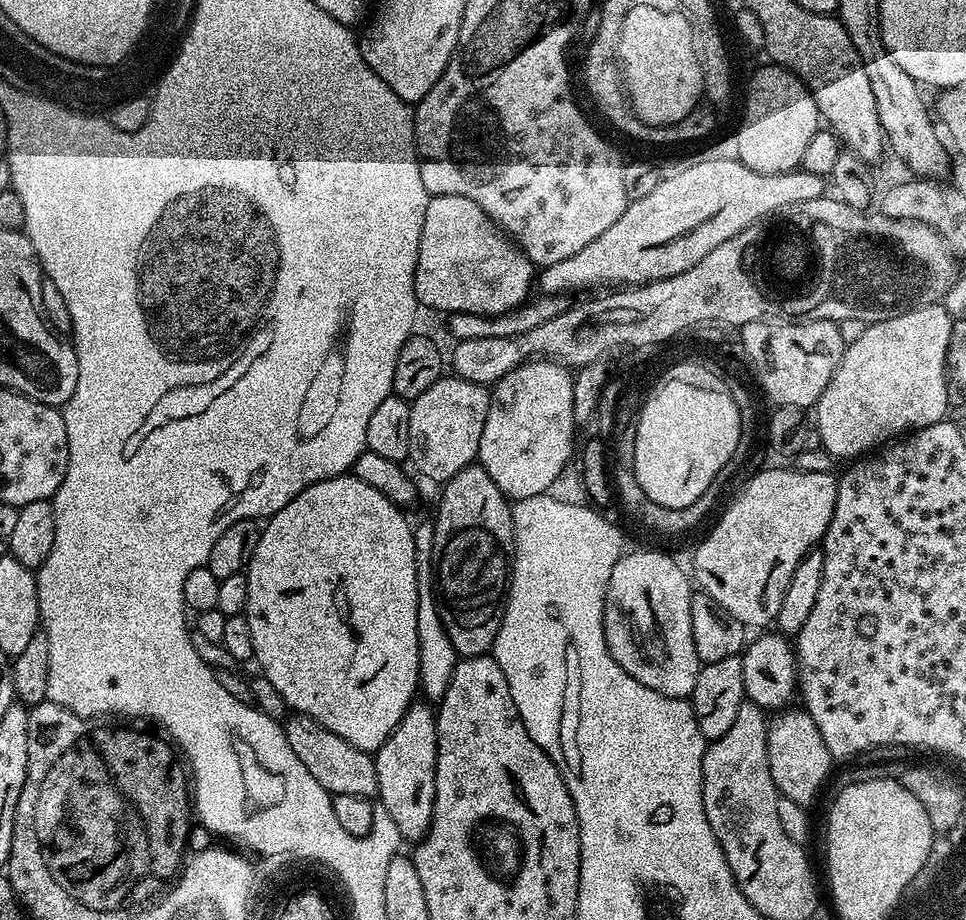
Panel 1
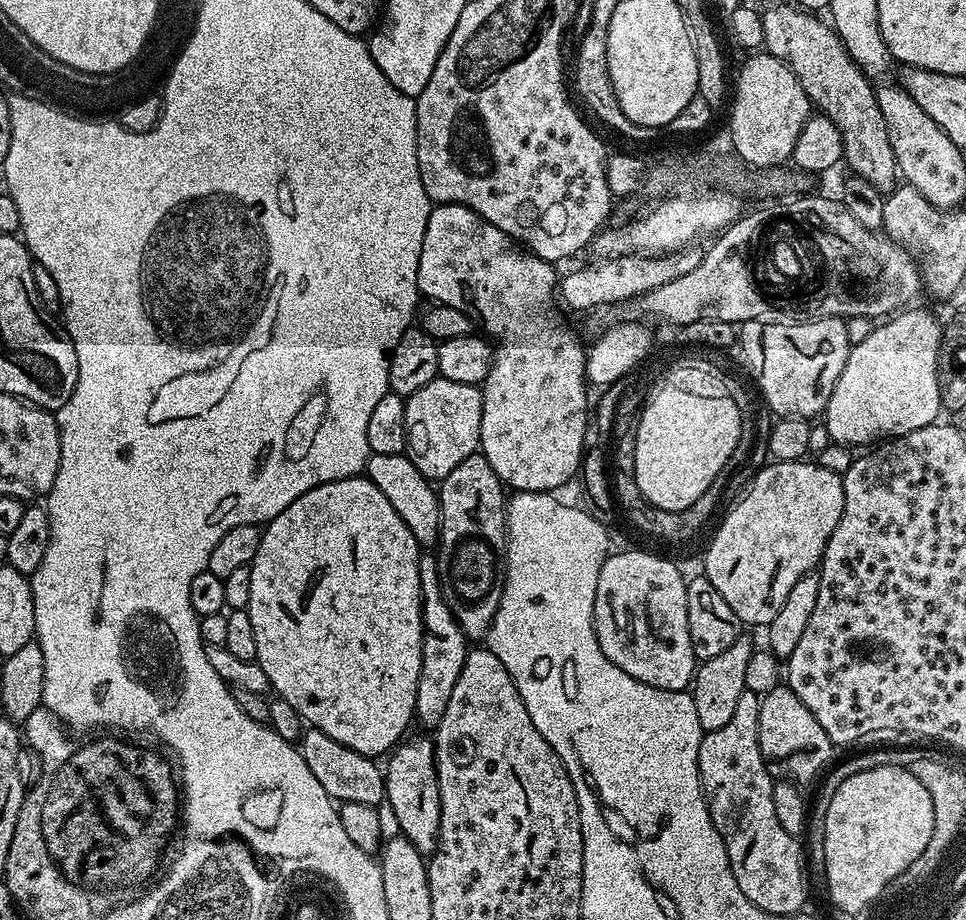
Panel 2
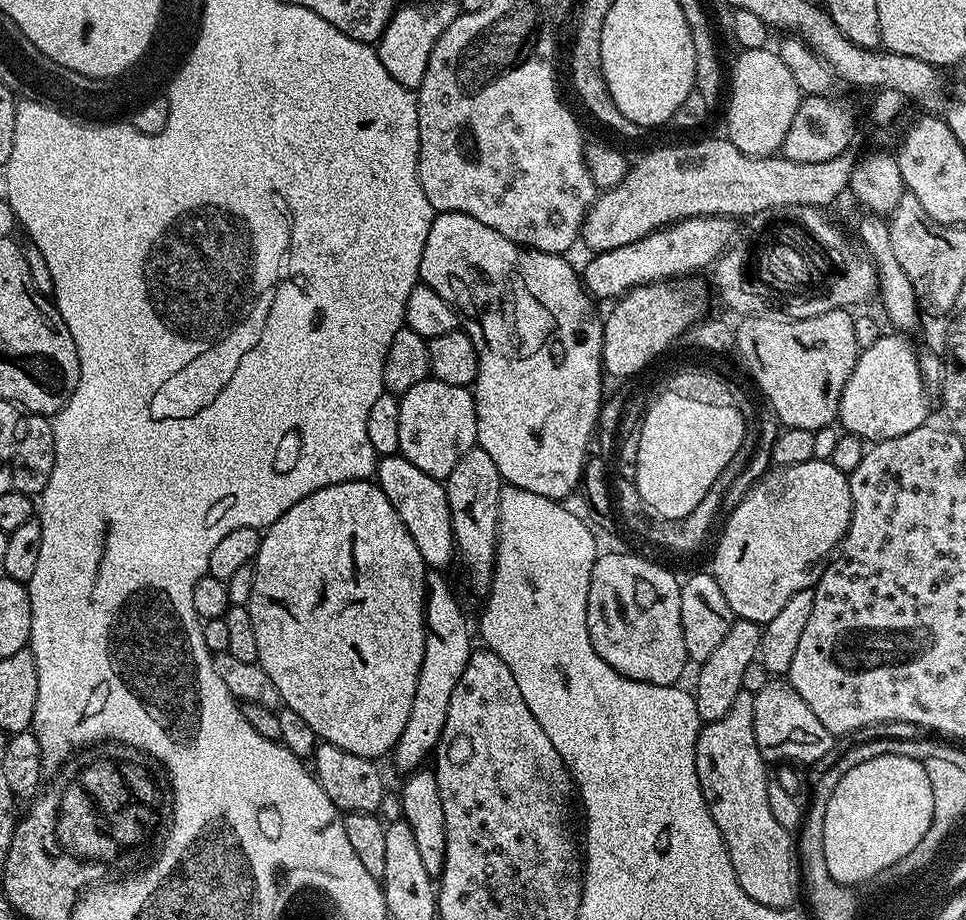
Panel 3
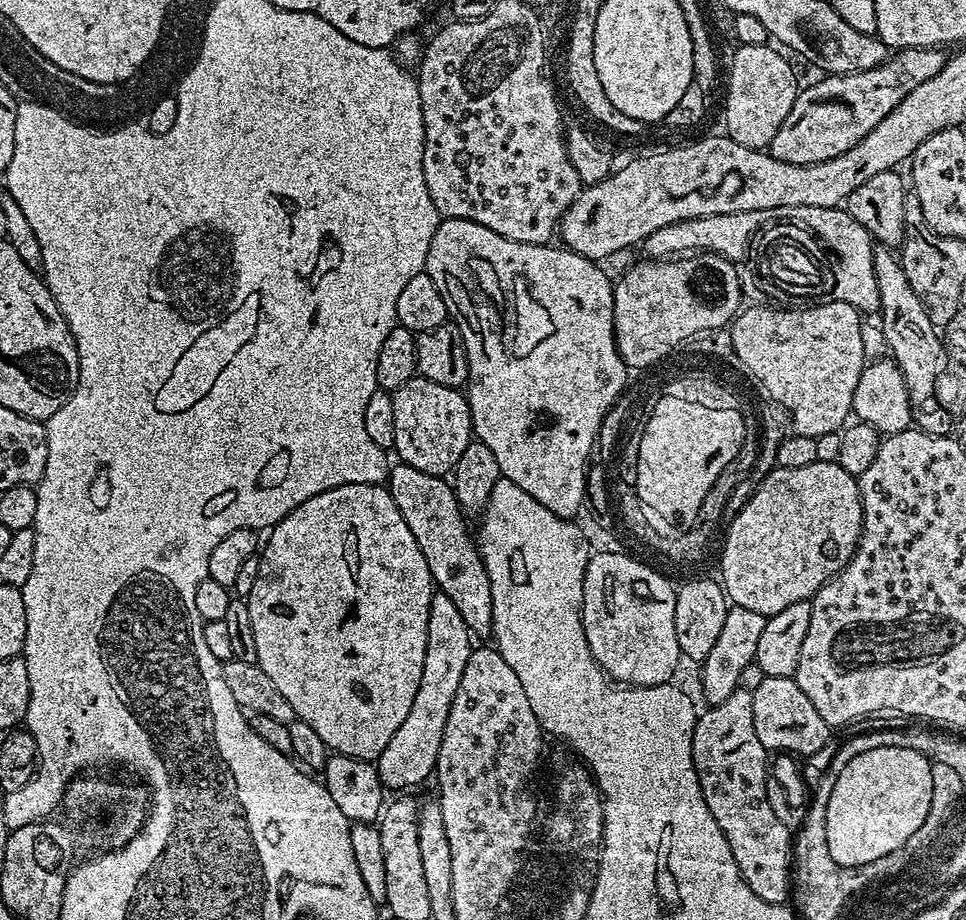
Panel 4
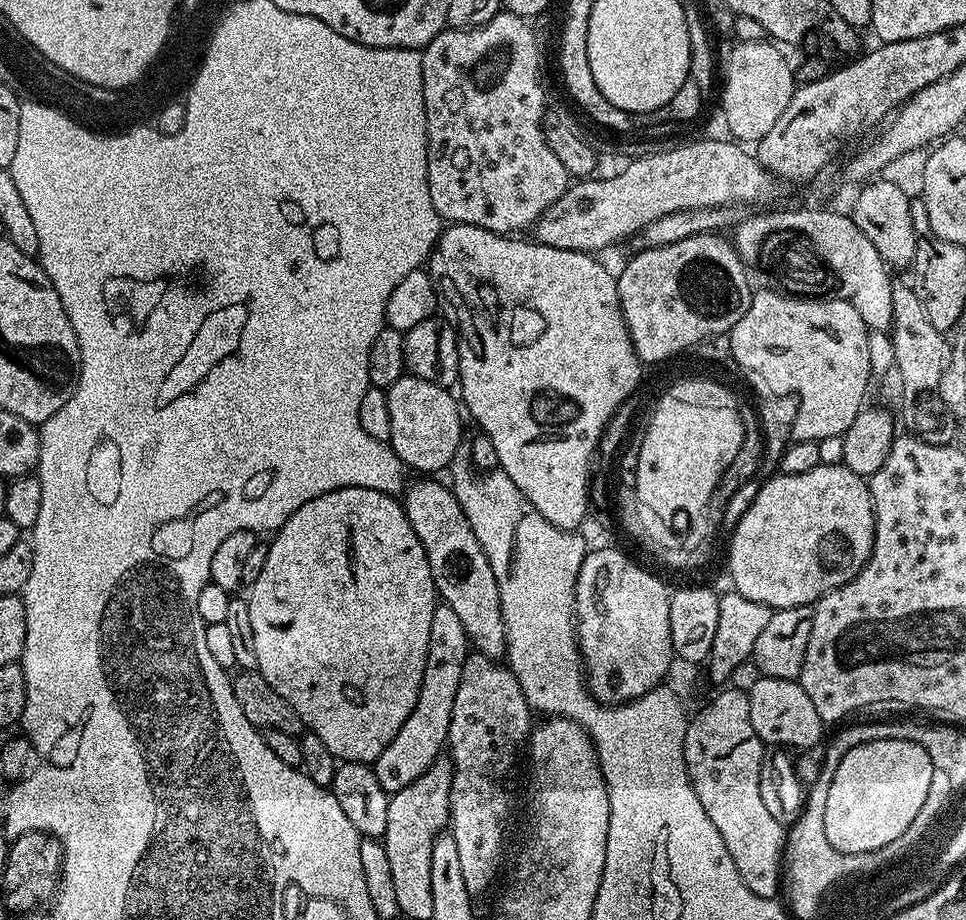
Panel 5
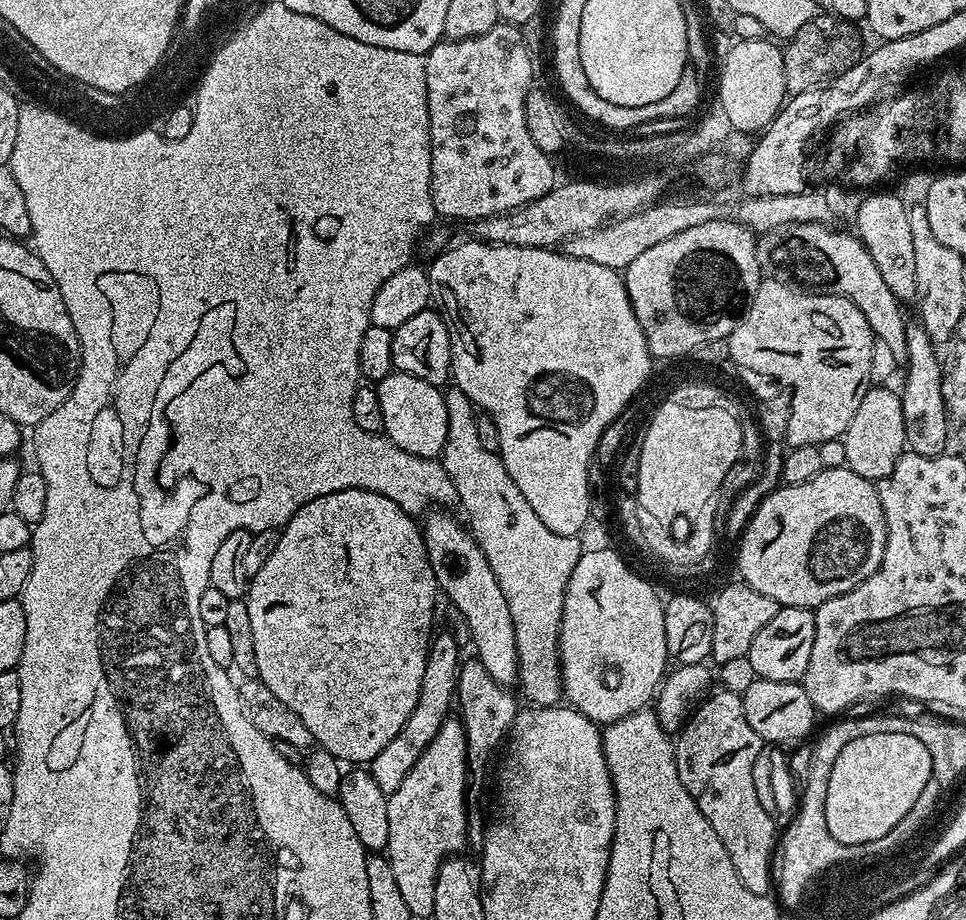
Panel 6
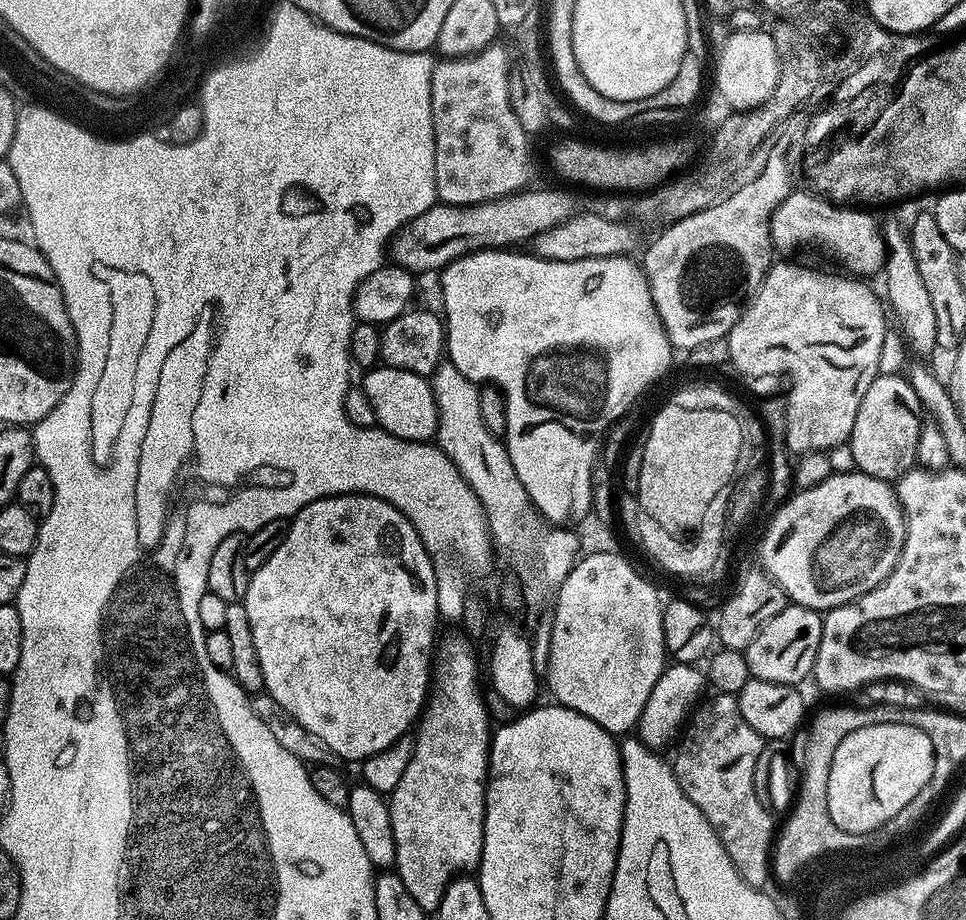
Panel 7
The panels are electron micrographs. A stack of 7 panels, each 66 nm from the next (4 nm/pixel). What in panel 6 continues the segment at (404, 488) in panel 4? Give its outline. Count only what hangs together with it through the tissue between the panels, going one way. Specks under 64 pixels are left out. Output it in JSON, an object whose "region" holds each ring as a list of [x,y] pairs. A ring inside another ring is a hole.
{"region":[[[432,510],[423,517],[422,531],[428,561],[439,591],[448,595],[453,606],[460,611],[459,619],[470,630],[471,647],[476,647],[475,659],[486,666],[496,682],[512,686],[520,675],[514,618],[510,618],[506,594],[502,586],[498,586],[498,578],[494,578],[494,570],[490,570],[490,562],[481,550],[480,543],[461,521],[460,524],[448,510]]]}

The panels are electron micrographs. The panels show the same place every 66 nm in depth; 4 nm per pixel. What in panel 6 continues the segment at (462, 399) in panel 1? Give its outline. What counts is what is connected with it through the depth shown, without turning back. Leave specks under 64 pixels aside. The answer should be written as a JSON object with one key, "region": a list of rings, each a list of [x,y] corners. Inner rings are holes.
{"region":[[[393,371],[386,378],[375,381],[374,387],[378,394],[378,403],[382,405],[383,435],[393,440],[406,454],[414,454],[420,461],[437,459],[446,446],[448,433],[448,411],[444,401],[445,393],[439,387],[422,378],[414,378],[414,374]]]}

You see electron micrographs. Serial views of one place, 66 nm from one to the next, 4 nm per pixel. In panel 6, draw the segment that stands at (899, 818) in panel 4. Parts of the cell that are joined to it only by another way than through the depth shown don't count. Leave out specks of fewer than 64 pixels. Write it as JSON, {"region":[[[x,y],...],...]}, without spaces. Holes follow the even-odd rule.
{"region":[[[870,734],[846,742],[834,761],[834,770],[830,770],[830,786],[826,786],[826,820],[830,834],[834,834],[840,844],[857,846],[890,834],[931,779],[930,750],[910,734]]]}

